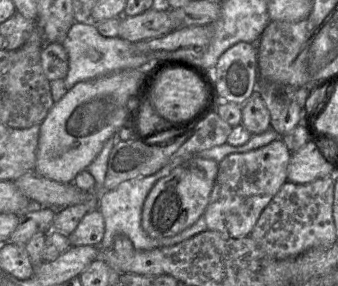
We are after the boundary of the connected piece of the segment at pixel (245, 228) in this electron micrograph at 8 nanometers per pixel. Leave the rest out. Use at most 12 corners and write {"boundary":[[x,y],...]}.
{"boundary":[[281,138],[227,155],[204,212],[209,230],[249,236],[287,180]]}

